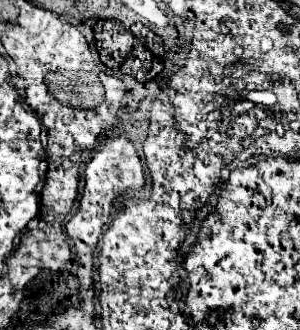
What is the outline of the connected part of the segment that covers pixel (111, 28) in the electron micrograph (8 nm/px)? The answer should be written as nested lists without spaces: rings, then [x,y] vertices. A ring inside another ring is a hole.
[[[112,19],[96,23],[94,39],[100,61],[108,69],[118,69],[134,47],[134,35],[128,33],[120,21]]]

